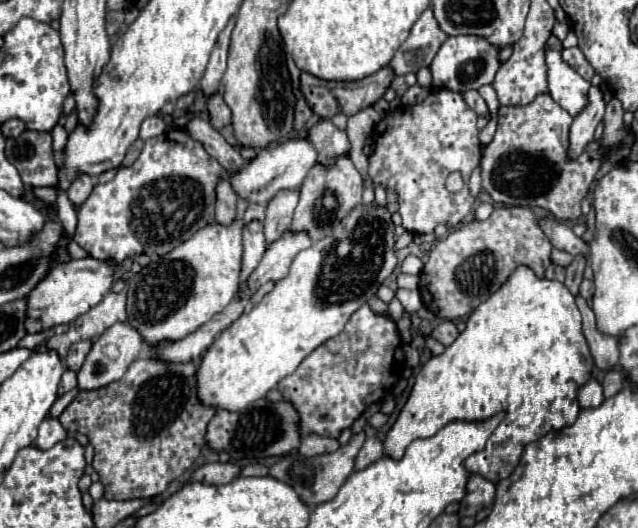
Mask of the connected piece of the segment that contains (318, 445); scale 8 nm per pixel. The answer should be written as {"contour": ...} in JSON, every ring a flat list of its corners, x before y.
{"contour":[[305,435,301,439,301,447,299,453,305,457,313,457,313,455,321,455,321,453,333,453,335,449,339,449,339,441,333,437,321,437,321,435]]}

